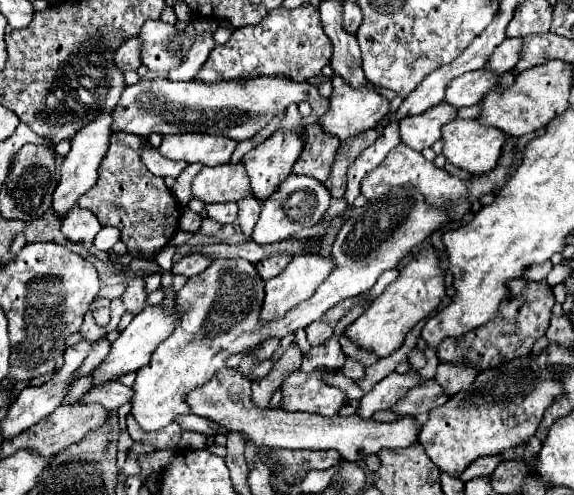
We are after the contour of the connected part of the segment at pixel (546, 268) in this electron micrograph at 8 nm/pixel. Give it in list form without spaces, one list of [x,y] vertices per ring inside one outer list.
[[[550,260],[544,262],[544,264],[528,266],[528,268],[524,270],[524,276],[522,276],[522,278],[526,278],[526,280],[544,280],[546,274],[550,272],[550,268],[552,268],[552,262],[550,262]]]

